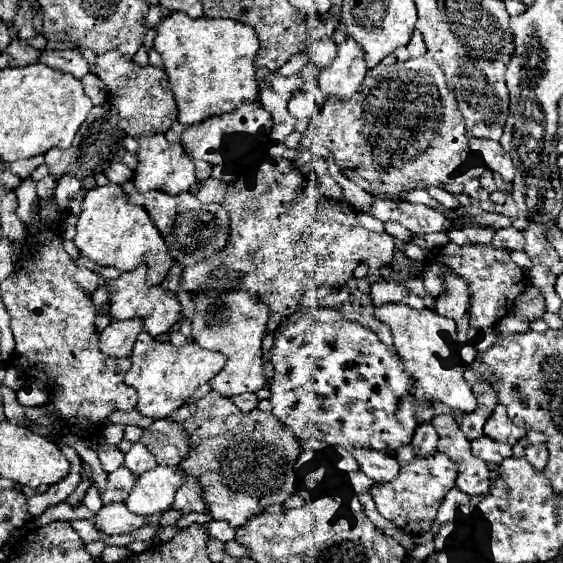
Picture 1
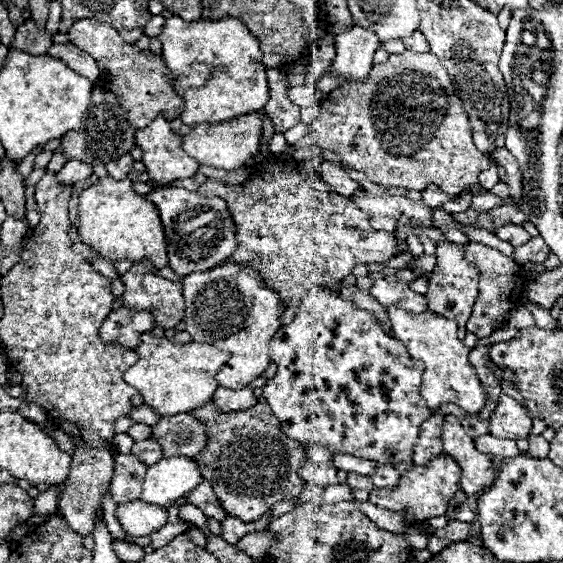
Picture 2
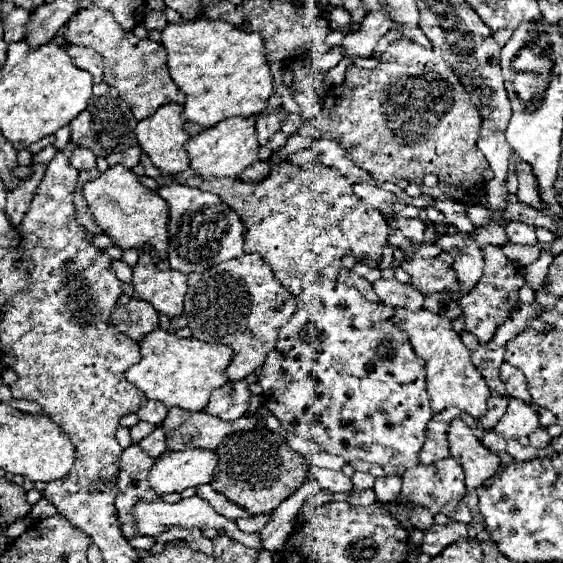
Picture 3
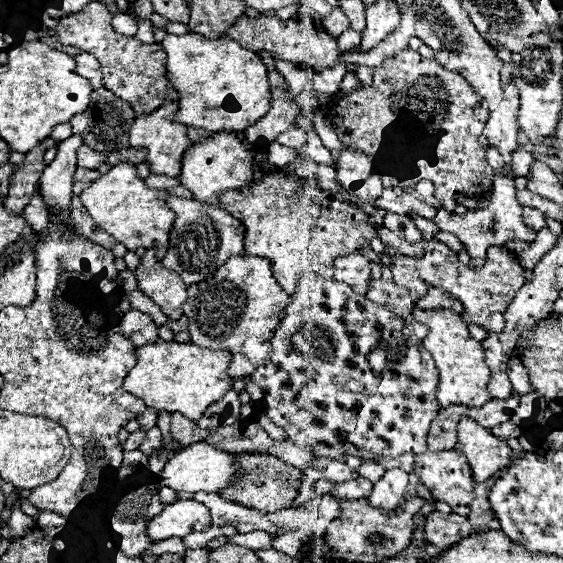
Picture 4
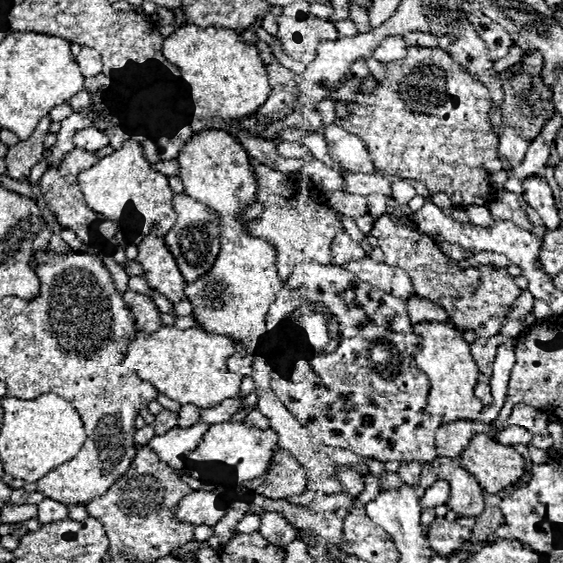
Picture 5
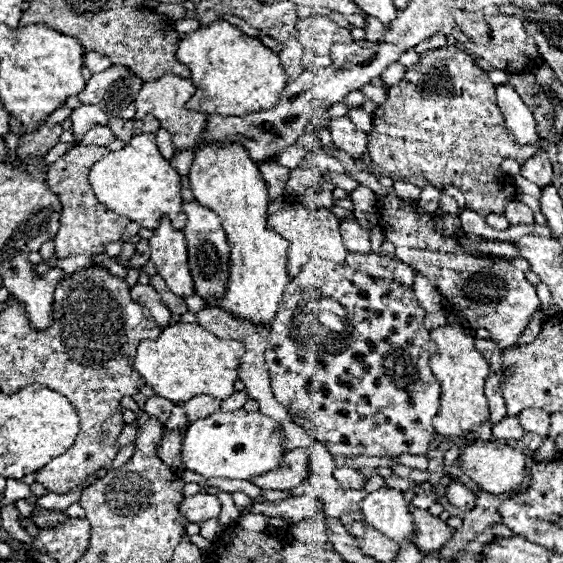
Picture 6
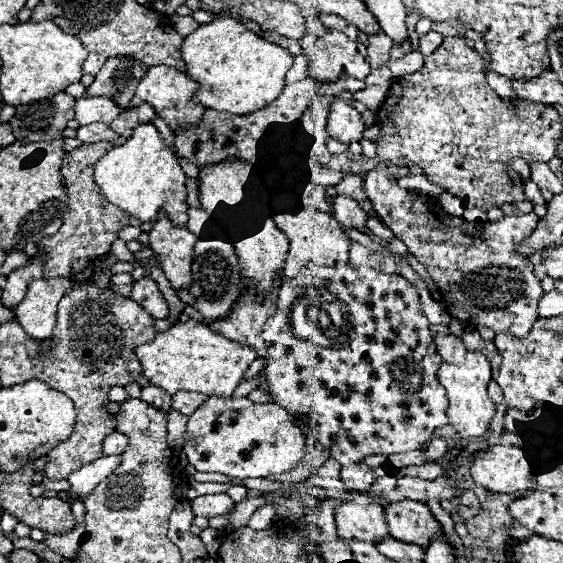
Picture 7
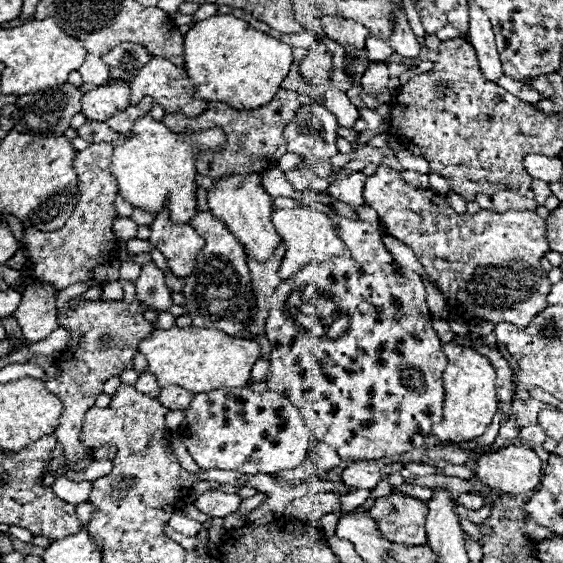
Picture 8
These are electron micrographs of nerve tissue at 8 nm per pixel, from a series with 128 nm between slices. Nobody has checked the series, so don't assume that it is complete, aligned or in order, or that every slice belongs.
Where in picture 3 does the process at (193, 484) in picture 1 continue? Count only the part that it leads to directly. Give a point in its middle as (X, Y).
(221, 504)

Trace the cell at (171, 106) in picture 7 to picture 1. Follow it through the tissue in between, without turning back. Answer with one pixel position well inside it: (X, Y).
(165, 167)

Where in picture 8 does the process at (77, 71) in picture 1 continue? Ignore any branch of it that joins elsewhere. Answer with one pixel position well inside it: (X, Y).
(93, 71)

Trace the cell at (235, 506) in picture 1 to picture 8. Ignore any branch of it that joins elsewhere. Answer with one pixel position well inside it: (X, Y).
(320, 461)

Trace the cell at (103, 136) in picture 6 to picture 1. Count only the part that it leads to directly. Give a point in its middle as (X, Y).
(68, 186)

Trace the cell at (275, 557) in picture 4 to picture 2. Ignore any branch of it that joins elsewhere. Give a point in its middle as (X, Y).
(139, 519)

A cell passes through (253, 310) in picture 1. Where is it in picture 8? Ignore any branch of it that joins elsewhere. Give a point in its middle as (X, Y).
(242, 204)

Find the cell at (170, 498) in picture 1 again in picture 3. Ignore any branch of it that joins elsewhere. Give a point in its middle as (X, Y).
(181, 470)

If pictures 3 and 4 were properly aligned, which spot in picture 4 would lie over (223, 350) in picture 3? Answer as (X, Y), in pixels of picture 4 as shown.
(219, 359)

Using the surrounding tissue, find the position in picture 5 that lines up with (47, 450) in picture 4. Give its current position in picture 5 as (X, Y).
(60, 442)

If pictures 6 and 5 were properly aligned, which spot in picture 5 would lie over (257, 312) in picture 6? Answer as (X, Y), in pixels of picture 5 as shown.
(248, 311)

